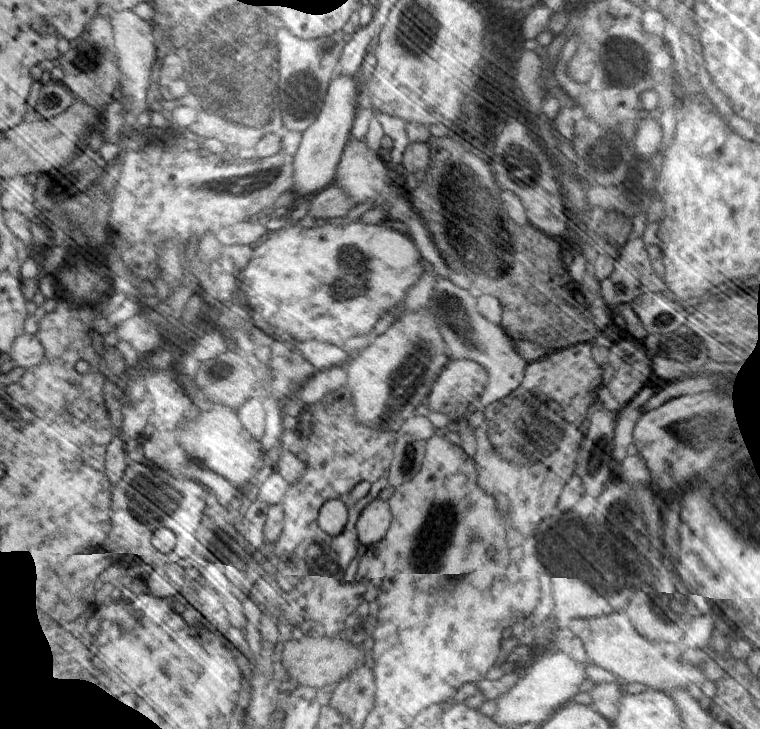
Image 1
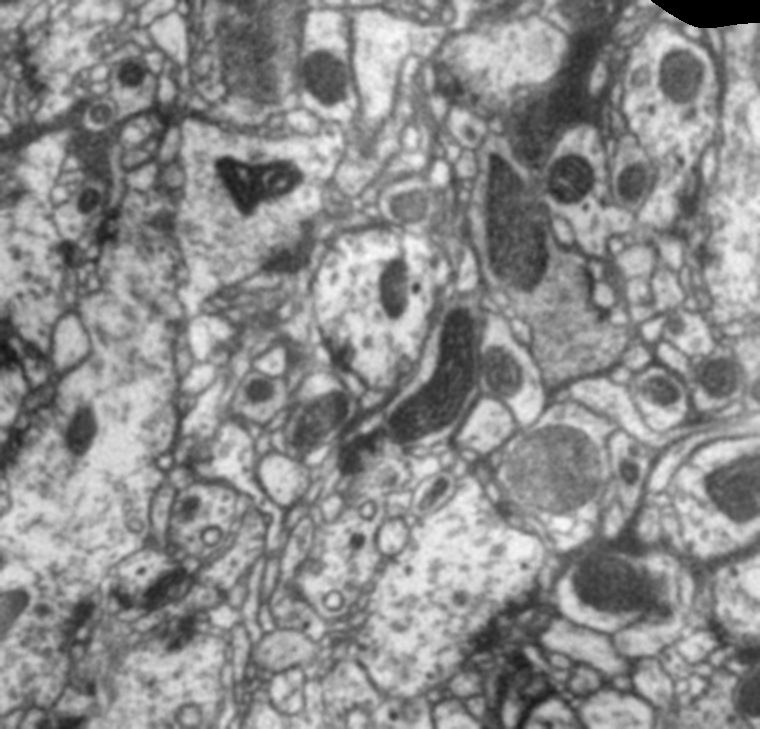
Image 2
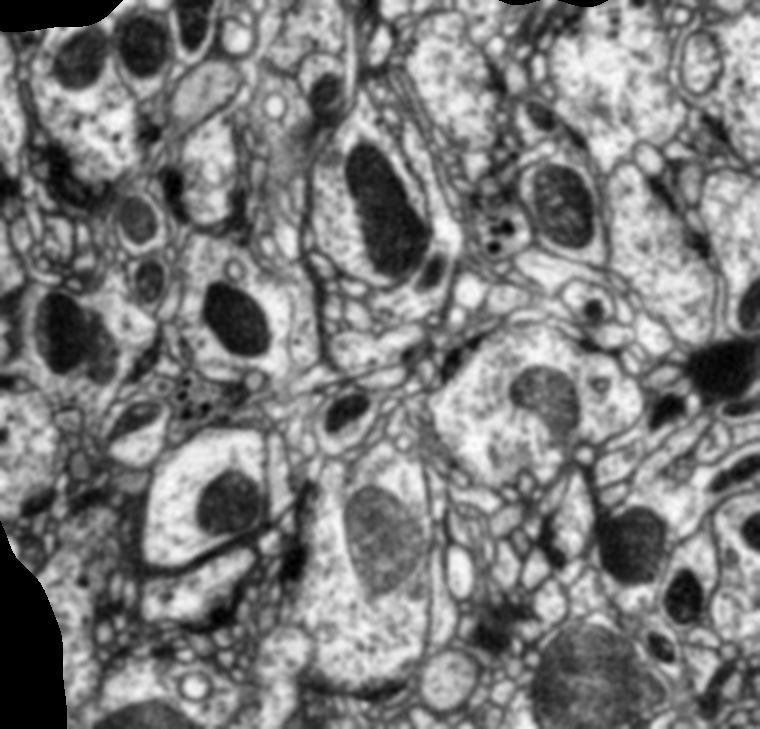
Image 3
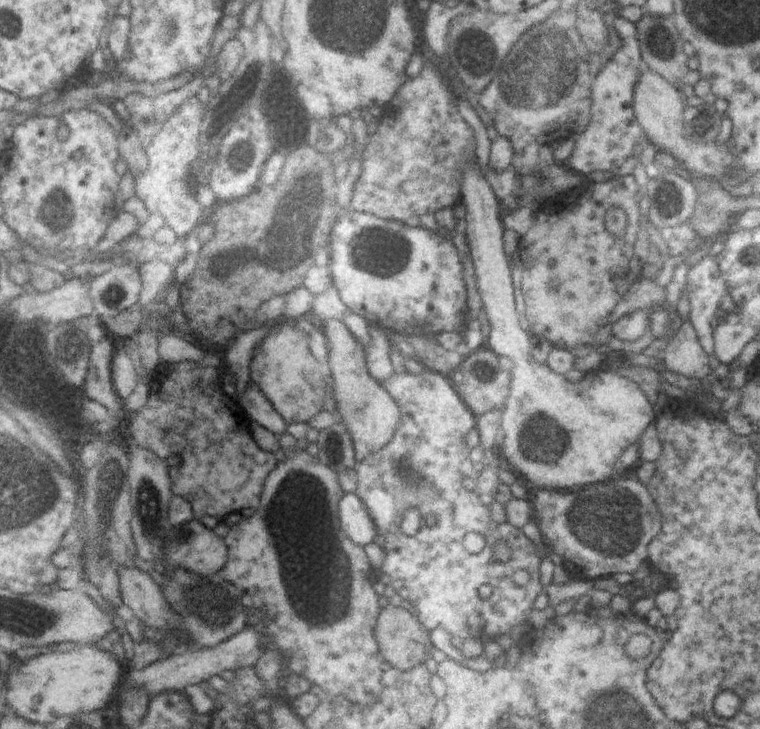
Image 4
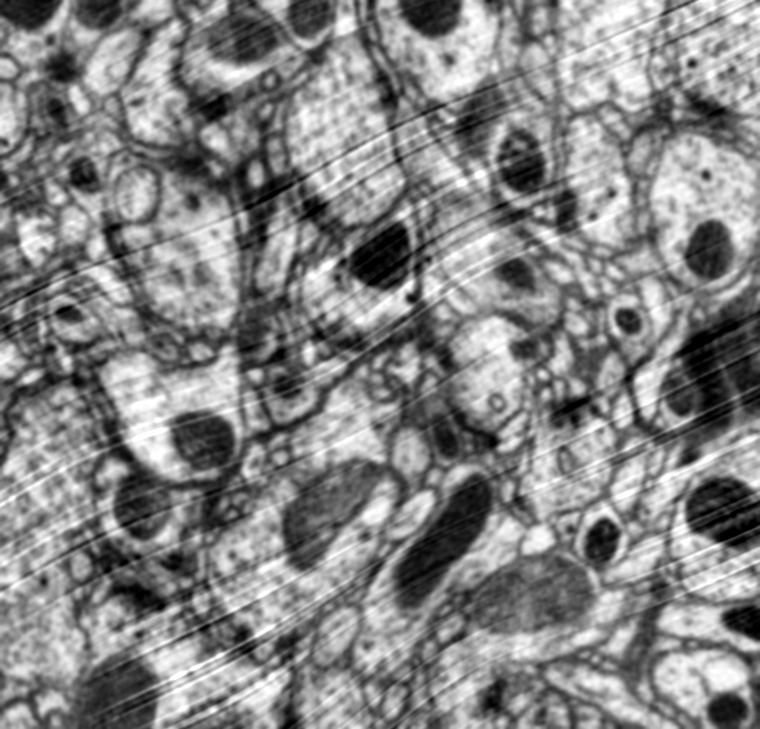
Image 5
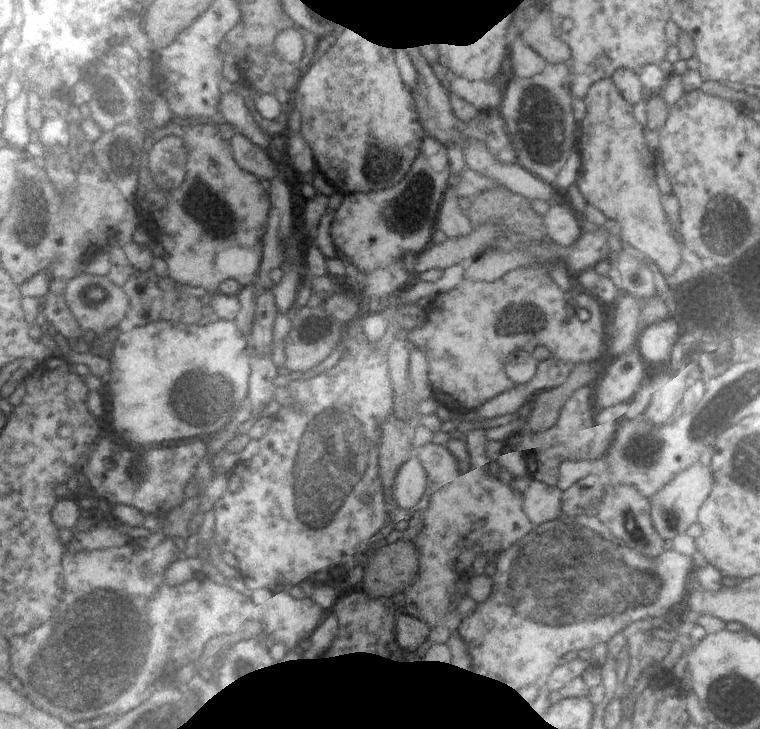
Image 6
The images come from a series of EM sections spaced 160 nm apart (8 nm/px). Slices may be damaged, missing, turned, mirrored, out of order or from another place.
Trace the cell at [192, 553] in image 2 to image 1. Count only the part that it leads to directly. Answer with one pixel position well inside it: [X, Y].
[149, 498]

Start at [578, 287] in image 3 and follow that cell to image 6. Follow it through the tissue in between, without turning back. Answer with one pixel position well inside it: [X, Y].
[564, 225]

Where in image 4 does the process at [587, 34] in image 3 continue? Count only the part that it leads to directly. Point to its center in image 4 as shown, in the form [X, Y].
[175, 0]

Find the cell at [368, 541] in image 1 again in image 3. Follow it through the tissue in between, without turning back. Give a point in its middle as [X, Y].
[462, 569]

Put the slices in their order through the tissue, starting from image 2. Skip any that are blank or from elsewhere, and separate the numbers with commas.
2, 1, 4, 5, 6, 3

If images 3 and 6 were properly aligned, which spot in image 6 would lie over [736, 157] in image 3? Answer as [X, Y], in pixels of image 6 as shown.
[710, 74]

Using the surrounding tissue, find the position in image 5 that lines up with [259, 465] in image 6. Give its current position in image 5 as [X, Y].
[248, 518]

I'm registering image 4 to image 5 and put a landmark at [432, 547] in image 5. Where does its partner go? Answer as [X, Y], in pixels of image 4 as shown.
[320, 550]

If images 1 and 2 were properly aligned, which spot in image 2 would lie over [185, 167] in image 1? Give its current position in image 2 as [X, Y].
[224, 155]

